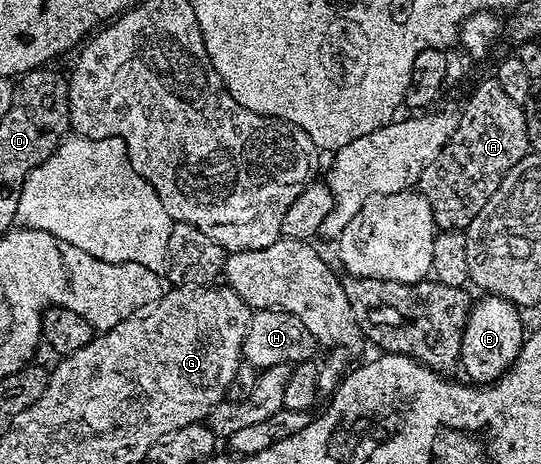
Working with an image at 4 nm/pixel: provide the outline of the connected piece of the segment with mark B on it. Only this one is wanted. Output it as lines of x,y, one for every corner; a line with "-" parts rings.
484,294
483,300
472,306
467,324
461,337
461,353
459,367
468,375
466,378
475,385
490,385
496,383
507,370
517,361
523,348
525,330
520,308
507,299
496,295

